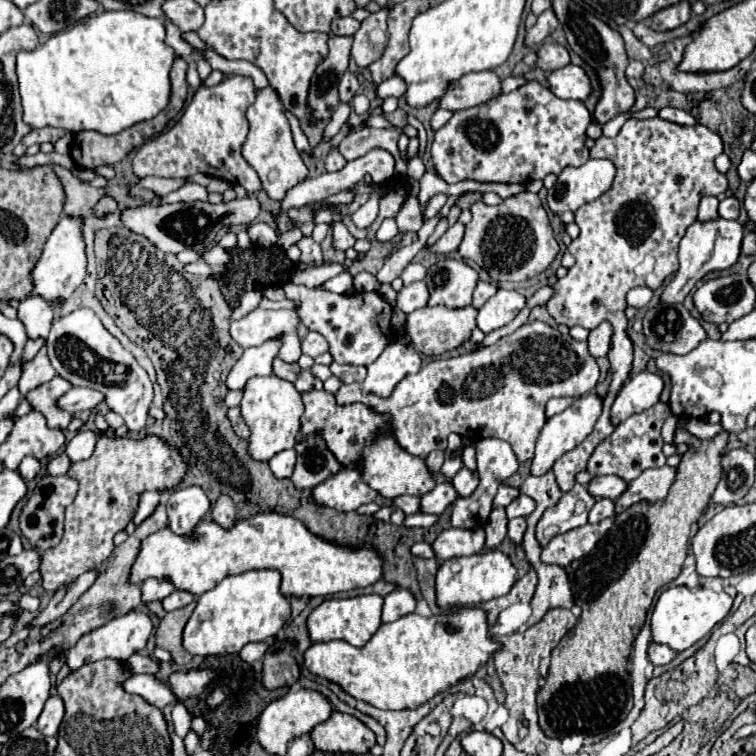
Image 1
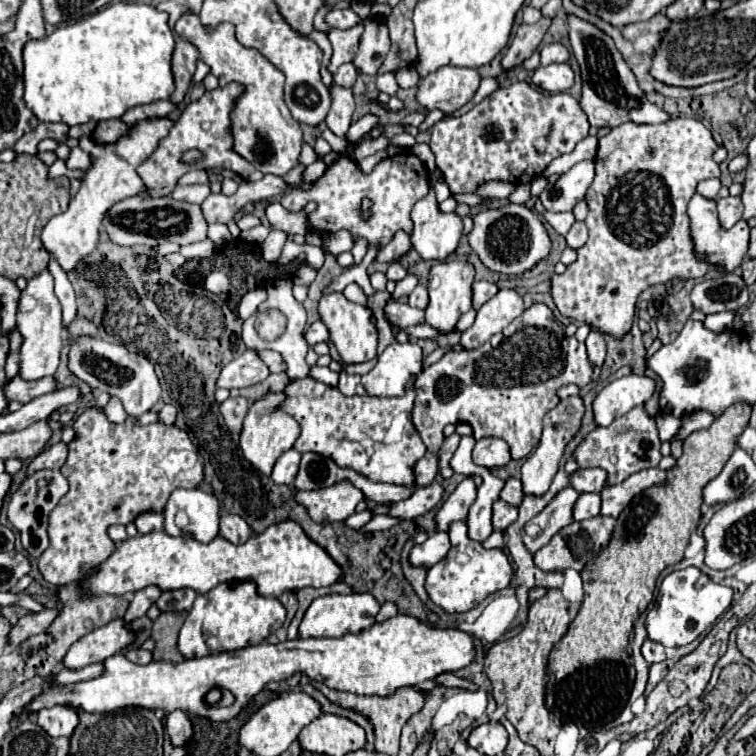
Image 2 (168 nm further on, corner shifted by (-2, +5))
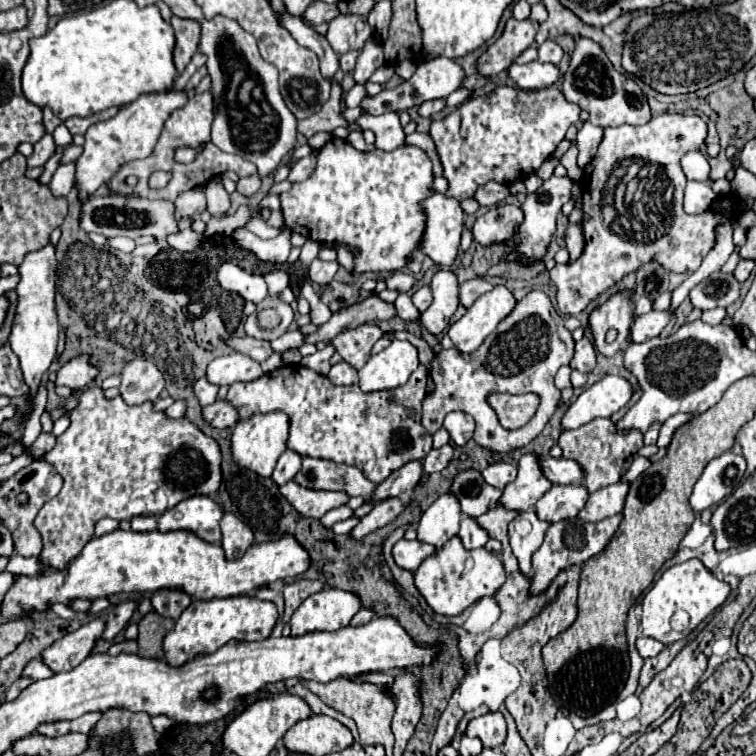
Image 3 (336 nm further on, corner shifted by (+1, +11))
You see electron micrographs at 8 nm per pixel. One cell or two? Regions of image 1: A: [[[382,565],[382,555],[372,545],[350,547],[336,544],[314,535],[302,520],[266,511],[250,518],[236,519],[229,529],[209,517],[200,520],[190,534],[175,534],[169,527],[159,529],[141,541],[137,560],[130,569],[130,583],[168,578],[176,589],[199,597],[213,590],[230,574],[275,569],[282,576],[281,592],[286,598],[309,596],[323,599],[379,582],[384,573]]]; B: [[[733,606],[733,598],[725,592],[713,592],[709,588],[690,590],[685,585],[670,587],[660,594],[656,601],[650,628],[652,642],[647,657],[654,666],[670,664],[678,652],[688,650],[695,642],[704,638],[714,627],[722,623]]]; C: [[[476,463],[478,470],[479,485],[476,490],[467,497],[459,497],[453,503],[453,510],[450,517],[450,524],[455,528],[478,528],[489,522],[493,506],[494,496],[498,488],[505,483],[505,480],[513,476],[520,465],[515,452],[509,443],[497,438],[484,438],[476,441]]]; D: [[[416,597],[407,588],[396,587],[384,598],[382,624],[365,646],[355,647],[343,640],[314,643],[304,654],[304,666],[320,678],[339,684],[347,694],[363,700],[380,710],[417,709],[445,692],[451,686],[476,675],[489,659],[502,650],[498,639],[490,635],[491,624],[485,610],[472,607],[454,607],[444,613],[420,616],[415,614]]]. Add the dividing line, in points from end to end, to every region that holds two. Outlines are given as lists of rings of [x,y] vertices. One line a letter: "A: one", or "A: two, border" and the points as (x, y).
A: one
B: two, border (652, 641), (666, 643), (677, 652)
C: one
D: two, border (414, 613), (407, 613), (393, 621), (382, 623)

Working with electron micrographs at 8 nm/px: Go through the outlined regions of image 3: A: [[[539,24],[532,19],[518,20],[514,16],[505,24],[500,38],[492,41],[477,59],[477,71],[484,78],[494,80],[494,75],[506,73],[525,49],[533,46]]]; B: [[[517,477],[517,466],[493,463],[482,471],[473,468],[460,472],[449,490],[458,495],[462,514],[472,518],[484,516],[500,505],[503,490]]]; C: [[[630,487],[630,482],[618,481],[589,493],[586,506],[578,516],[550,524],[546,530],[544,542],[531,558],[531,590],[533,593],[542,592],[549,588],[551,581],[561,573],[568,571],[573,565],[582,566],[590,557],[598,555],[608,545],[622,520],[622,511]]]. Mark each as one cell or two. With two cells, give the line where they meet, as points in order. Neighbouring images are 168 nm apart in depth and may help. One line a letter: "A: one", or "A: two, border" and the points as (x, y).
A: one
B: two, border (481, 471), (480, 475), (489, 484), (502, 490)
C: two, border (620, 514), (613, 514), (594, 522), (577, 517)

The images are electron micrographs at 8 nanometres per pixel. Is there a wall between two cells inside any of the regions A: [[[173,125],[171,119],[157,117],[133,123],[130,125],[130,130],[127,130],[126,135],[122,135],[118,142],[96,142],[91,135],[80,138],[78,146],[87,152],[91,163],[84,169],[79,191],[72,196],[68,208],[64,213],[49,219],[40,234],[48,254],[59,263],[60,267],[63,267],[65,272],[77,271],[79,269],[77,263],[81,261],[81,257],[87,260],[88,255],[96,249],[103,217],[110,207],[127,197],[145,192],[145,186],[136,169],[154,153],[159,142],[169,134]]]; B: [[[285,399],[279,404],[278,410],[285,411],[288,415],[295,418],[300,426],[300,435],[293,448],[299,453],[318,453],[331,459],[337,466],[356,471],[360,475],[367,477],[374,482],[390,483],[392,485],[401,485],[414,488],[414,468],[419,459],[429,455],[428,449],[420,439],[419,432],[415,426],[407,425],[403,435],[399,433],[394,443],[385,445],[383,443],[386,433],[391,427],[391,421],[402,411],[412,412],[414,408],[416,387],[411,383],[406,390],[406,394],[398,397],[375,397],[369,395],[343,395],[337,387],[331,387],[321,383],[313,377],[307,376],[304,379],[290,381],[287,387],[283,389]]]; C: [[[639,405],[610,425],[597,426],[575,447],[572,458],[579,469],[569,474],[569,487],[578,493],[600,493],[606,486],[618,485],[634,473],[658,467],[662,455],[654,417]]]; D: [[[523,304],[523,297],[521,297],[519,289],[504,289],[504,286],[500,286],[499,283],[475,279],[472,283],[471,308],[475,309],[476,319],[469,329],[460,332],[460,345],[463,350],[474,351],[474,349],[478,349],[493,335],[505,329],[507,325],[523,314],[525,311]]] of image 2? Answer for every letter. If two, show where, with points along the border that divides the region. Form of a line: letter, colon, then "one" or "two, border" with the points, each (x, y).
A: one
B: one
C: two, border (579, 468), (602, 468), (606, 473), (606, 485)
D: two, border (499, 285), (497, 292), (475, 311)

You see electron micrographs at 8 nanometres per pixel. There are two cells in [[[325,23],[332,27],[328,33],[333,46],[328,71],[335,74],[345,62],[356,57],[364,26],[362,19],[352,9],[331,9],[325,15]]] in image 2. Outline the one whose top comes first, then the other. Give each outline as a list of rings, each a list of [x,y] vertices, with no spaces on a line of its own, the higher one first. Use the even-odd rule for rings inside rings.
[[[331,9],[325,15],[325,23],[337,29],[349,29],[362,22],[362,19],[352,9]]]
[[[362,22],[349,29],[333,28],[329,31],[329,41],[333,46],[333,55],[330,58],[330,65],[328,65],[329,72],[335,74],[345,62],[353,61],[354,57],[356,57],[363,32],[364,26]]]

